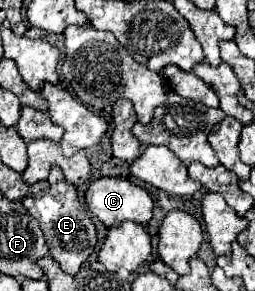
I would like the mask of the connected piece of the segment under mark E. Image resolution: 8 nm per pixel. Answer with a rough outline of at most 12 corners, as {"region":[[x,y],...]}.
{"region":[[52,167],[22,199],[52,257],[74,275],[98,237],[78,191]]}

